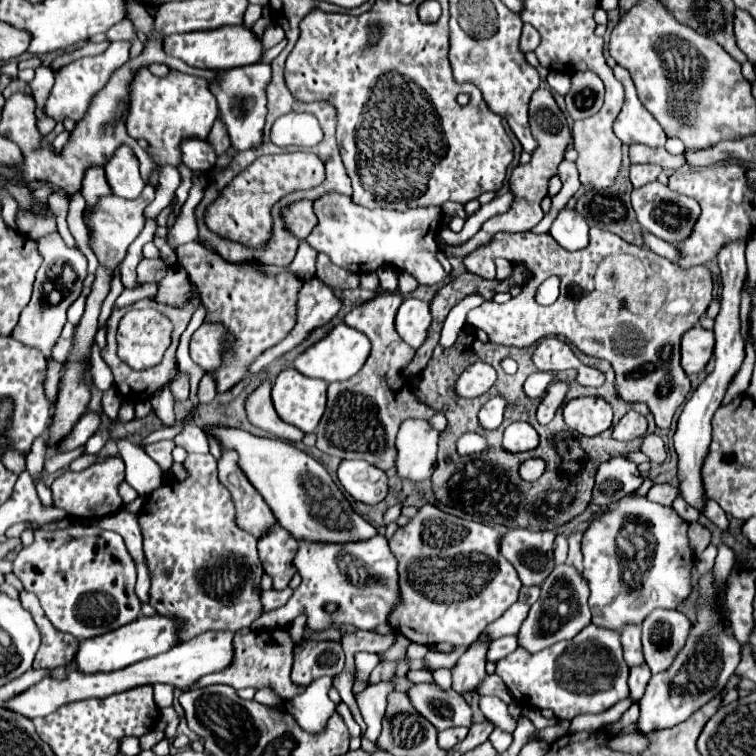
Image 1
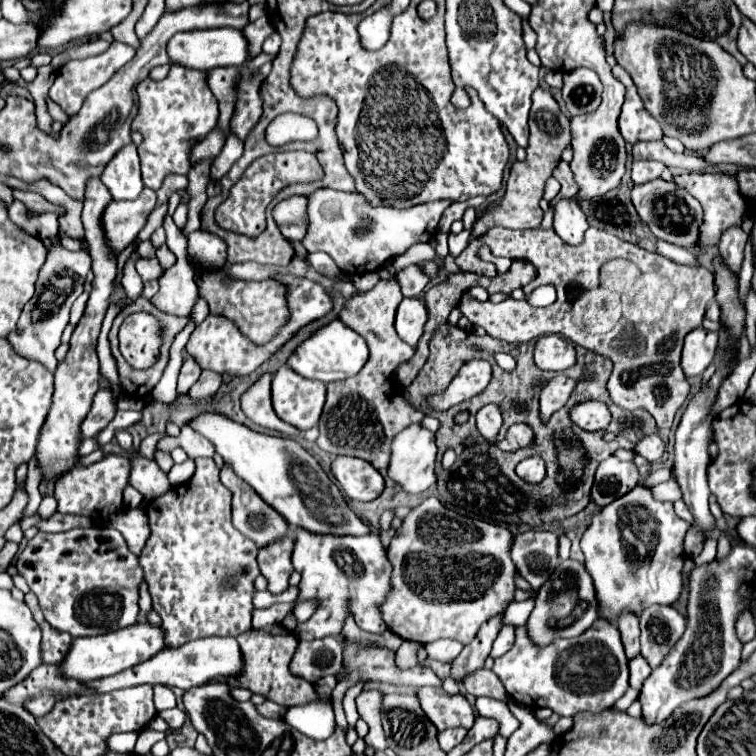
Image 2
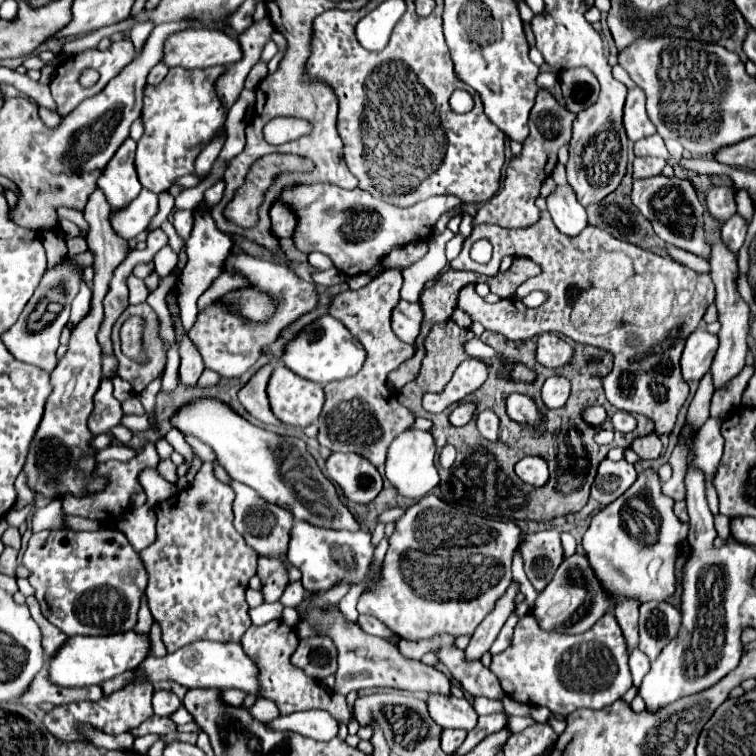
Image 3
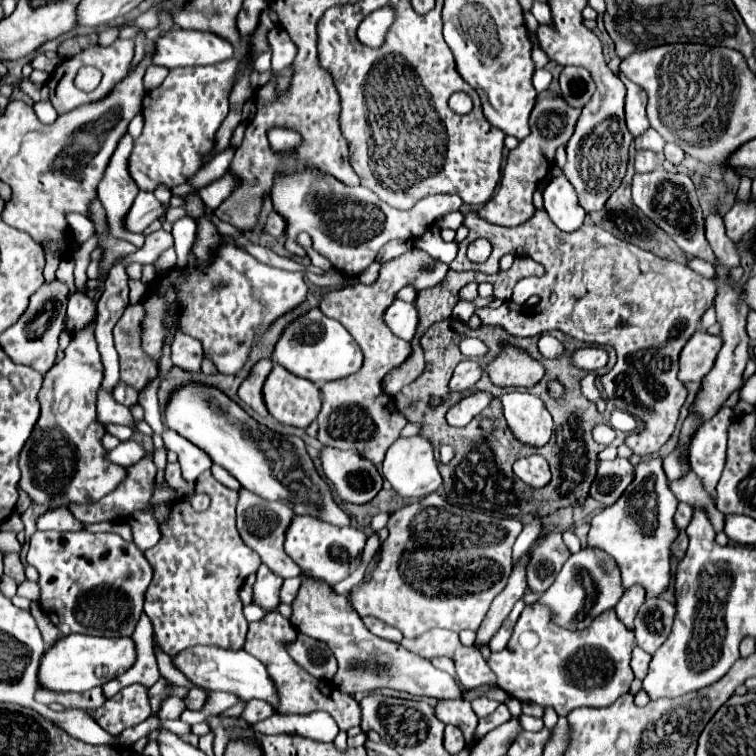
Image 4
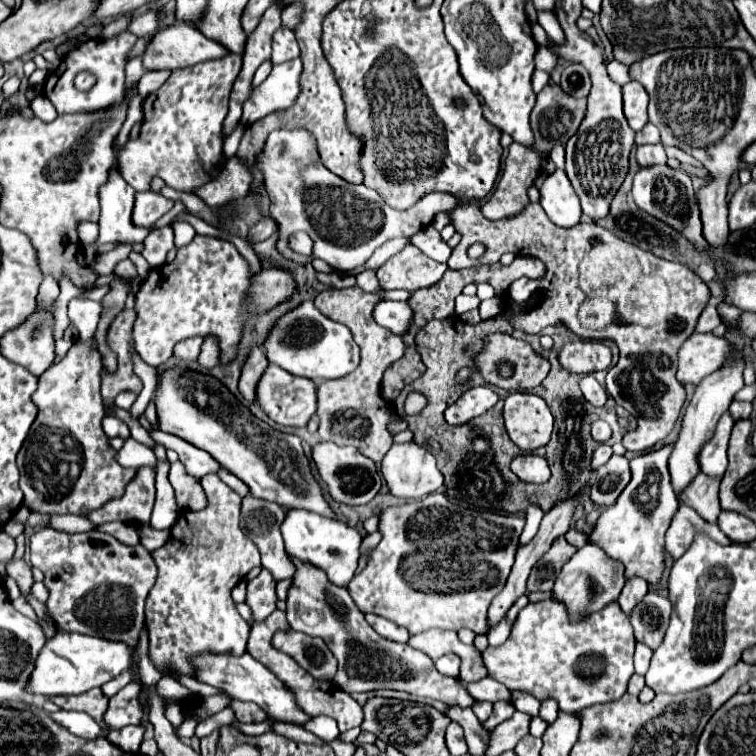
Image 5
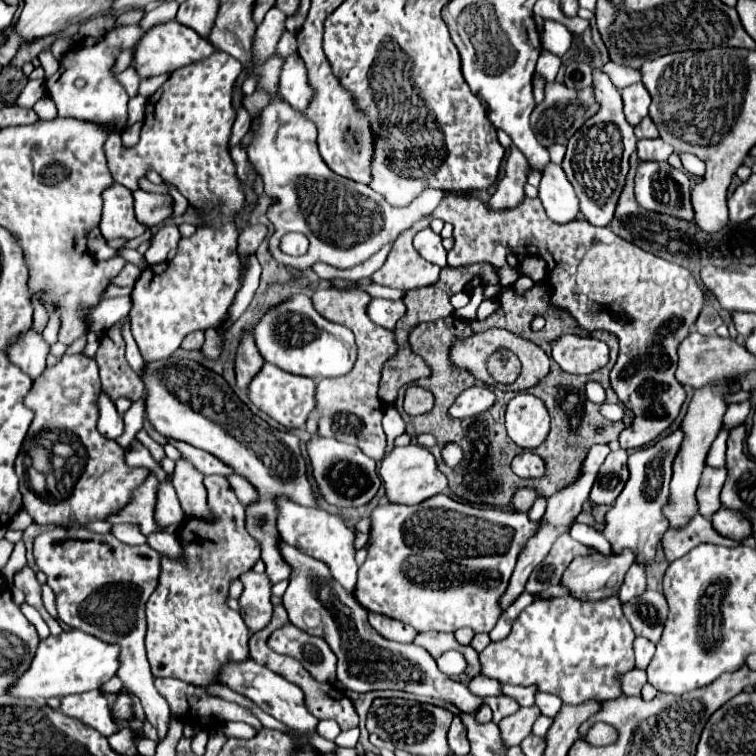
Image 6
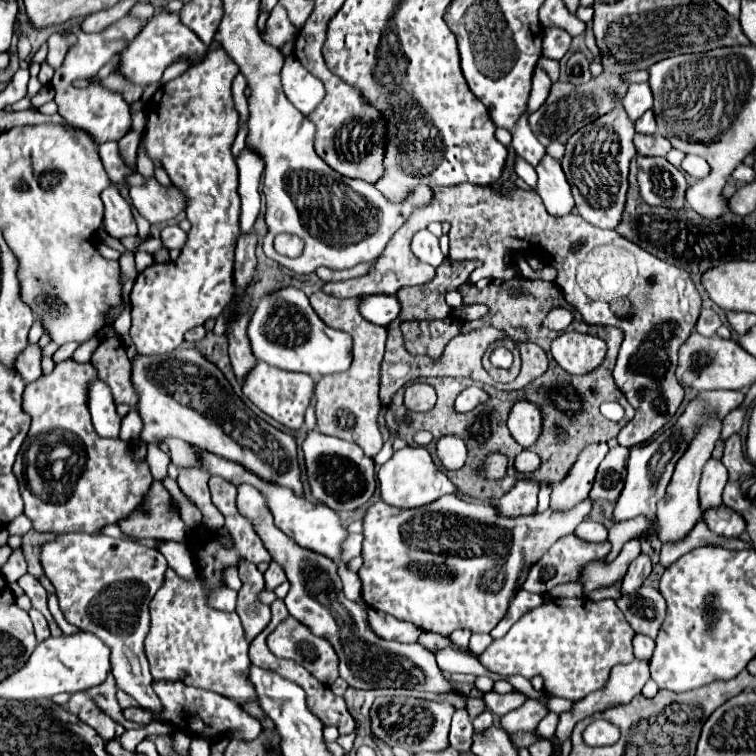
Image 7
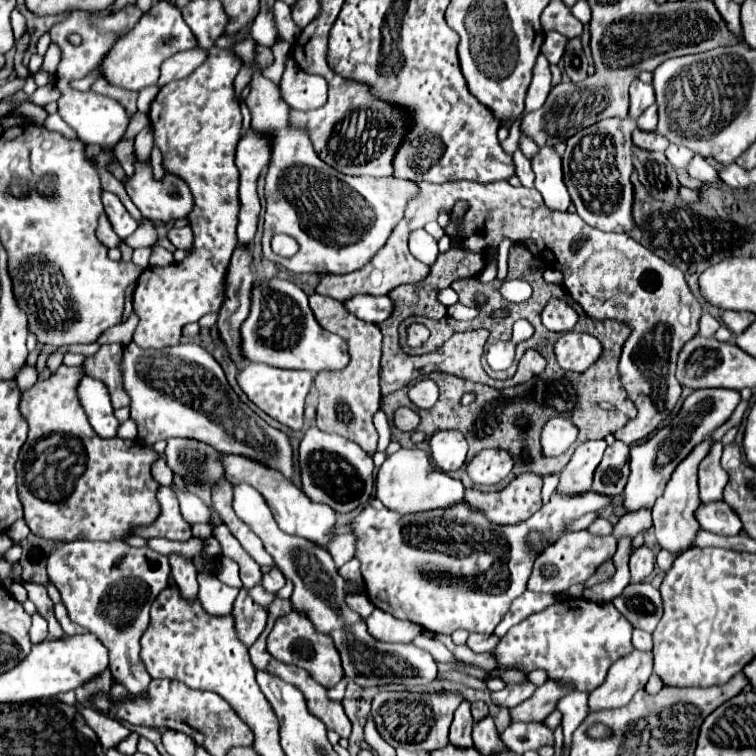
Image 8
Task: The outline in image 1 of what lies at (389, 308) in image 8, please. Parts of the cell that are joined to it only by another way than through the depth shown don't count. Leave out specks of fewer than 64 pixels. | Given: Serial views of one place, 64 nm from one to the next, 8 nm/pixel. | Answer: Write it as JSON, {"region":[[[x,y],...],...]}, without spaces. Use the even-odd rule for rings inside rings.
{"region":[[[408,298],[400,304],[396,316],[396,332],[414,350],[420,348],[422,342],[426,340],[430,324],[432,324],[430,304],[416,298]]]}

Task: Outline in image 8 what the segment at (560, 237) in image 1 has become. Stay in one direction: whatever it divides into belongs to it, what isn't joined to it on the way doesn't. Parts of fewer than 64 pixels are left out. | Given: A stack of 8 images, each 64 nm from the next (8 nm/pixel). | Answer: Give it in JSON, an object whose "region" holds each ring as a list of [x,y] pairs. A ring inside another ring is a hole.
{"region":[[[552,146],[540,148],[538,156],[532,160],[532,170],[536,174],[536,190],[542,194],[550,210],[566,212],[570,206],[570,194],[562,178],[560,156]]]}

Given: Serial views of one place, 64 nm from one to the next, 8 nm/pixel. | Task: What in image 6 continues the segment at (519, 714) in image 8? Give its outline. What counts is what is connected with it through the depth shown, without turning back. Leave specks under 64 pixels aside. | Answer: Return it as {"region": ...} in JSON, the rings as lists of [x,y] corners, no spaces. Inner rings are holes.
{"region":[[[536,706],[532,708],[520,708],[516,714],[506,716],[498,728],[500,728],[500,738],[506,748],[518,746],[532,730],[534,720],[540,716],[540,710]]]}

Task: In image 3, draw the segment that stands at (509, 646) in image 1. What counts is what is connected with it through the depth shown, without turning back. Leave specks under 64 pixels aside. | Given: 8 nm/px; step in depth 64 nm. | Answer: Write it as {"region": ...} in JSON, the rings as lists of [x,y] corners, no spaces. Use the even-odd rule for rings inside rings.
{"region":[[[512,614],[512,616],[506,620],[506,624],[504,624],[502,632],[498,634],[496,642],[494,642],[494,644],[492,644],[492,648],[490,648],[490,654],[492,654],[492,656],[494,656],[494,654],[500,654],[500,652],[504,652],[504,650],[510,646],[510,642],[512,642],[512,632],[514,632],[514,626],[516,626],[516,622],[518,622],[516,614]]]}

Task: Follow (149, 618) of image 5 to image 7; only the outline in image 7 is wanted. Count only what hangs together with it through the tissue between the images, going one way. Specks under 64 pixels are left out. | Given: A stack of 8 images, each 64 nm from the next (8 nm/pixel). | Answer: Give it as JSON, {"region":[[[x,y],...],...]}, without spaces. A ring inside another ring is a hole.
{"region":[[[220,476],[208,480],[212,504],[224,516],[224,528],[232,538],[232,548],[224,548],[220,538],[208,530],[192,530],[190,550],[198,574],[194,580],[180,578],[172,568],[164,574],[164,584],[150,600],[150,632],[146,636],[146,656],[154,680],[182,680],[188,686],[218,692],[238,704],[256,700],[250,682],[246,680],[246,668],[250,668],[248,640],[244,636],[242,622],[236,612],[222,612],[208,606],[208,594],[224,586],[224,572],[230,566],[238,566],[240,560],[270,562],[270,554],[264,542],[254,532],[250,520],[236,508],[236,486]]]}

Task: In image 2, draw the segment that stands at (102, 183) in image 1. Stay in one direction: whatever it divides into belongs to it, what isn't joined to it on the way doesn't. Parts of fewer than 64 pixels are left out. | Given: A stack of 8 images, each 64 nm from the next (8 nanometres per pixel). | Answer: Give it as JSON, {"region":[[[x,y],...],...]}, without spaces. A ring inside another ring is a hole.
{"region":[[[90,178],[86,182],[86,196],[84,196],[84,210],[82,210],[82,224],[86,230],[86,240],[90,244],[90,256],[92,256],[92,272],[94,272],[94,282],[92,282],[92,292],[86,302],[86,312],[82,320],[78,322],[72,340],[70,340],[70,350],[64,362],[58,364],[54,372],[54,396],[52,396],[52,408],[48,412],[46,424],[42,426],[42,434],[38,440],[36,456],[42,464],[44,478],[50,476],[62,476],[74,468],[76,462],[76,450],[78,450],[78,426],[86,418],[86,412],[92,406],[92,398],[98,392],[98,380],[100,380],[100,366],[98,366],[98,356],[96,356],[96,338],[104,320],[104,314],[108,310],[108,298],[112,294],[112,282],[116,278],[116,258],[110,256],[110,248],[106,248],[106,240],[102,236],[102,208],[112,200],[108,188],[102,184],[100,178]]]}

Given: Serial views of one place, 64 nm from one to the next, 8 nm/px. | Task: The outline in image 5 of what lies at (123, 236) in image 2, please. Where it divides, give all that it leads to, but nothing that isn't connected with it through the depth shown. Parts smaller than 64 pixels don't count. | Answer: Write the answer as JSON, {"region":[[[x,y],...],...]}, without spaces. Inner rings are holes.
{"region":[[[136,192],[136,204],[132,212],[134,226],[150,228],[160,216],[164,216],[168,210],[172,210],[174,200],[164,198],[154,192]]]}

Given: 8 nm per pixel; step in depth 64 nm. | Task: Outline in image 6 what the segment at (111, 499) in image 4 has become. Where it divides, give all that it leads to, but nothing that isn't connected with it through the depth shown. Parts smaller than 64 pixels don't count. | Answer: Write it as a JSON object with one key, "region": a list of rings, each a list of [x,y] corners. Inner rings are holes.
{"region":[[[148,474],[146,480],[134,488],[130,502],[120,508],[118,512],[110,514],[106,522],[110,524],[136,524],[144,536],[150,532],[158,532],[156,520],[154,520],[154,506],[156,506],[156,490],[158,490],[158,478],[154,474]]]}

